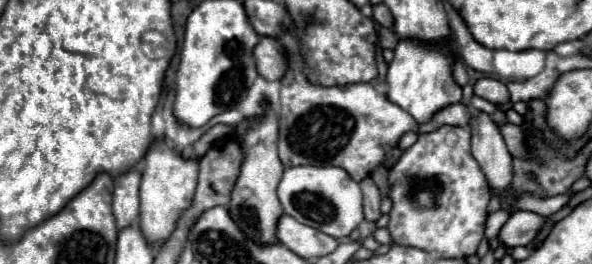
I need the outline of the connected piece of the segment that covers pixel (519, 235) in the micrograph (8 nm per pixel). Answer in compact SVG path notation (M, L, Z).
M513 212L511 218L505 222L505 226L499 232L499 238L505 246L515 248L515 246L527 246L529 242L535 240L537 232L543 228L547 222L545 216L535 214L535 212Z

